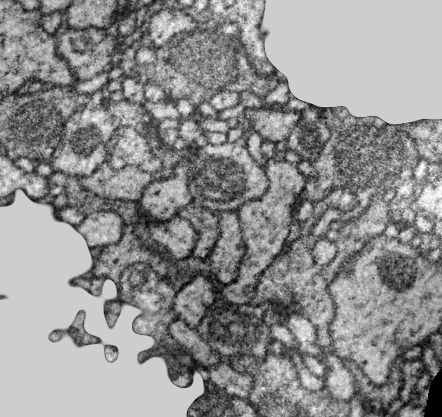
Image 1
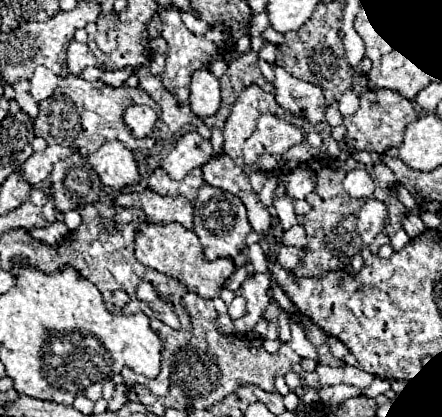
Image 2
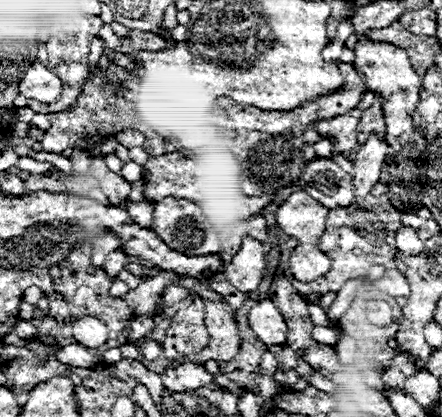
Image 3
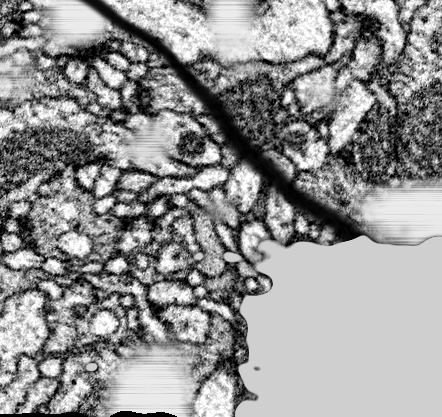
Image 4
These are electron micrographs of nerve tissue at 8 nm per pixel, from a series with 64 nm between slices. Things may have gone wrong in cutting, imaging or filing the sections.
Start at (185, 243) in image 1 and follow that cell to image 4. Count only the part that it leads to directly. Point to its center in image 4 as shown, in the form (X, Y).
(245, 185)

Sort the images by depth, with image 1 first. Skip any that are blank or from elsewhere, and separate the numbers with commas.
1, 2, 3, 4

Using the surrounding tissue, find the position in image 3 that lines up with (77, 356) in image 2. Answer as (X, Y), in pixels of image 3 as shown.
(228, 33)

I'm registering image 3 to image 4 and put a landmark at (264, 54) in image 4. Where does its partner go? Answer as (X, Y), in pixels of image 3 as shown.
(282, 106)

